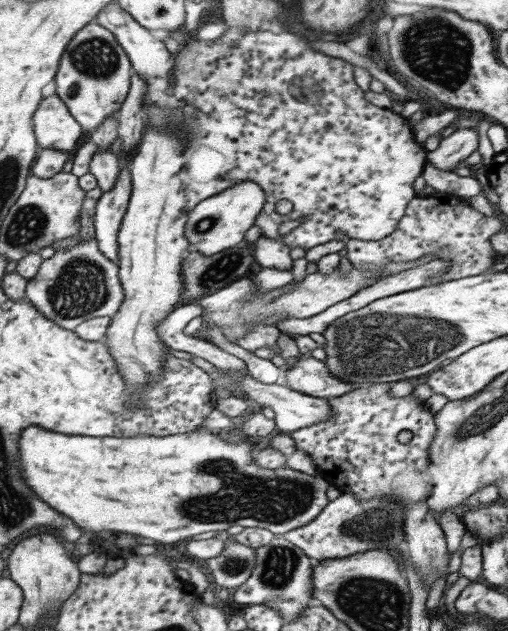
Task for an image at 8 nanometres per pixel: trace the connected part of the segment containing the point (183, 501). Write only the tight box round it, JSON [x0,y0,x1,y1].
[20,425,329,557]

